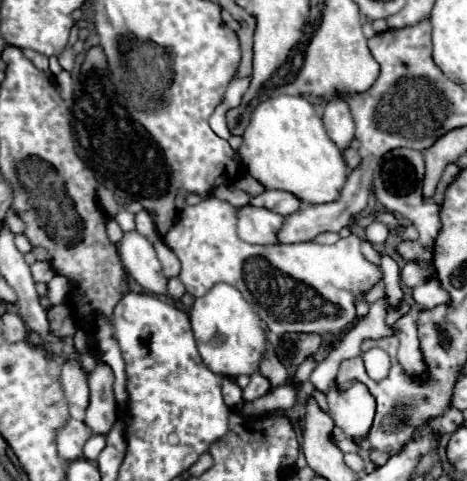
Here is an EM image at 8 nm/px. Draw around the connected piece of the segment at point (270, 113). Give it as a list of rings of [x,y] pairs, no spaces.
[[[280,95],[276,99],[266,99],[250,117],[250,123],[242,135],[244,141],[240,145],[240,155],[246,171],[266,189],[290,191],[304,203],[320,205],[334,201],[340,195],[348,169],[342,153],[326,135],[322,123],[325,103],[323,107],[316,107],[320,110],[317,115],[312,103],[304,97]]]

